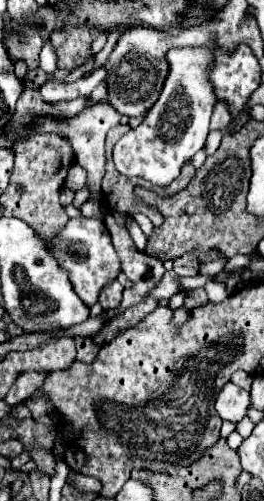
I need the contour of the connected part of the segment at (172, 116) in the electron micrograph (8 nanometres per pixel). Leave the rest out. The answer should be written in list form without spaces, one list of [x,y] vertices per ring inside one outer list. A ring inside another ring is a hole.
[[[218,45],[182,47],[170,49],[166,61],[170,65],[160,99],[148,111],[148,117],[132,131],[128,131],[114,145],[114,165],[128,177],[142,177],[154,185],[170,185],[186,161],[204,147],[208,137],[210,115],[218,99],[214,99],[214,87],[210,87],[210,63],[214,63],[214,51]]]

